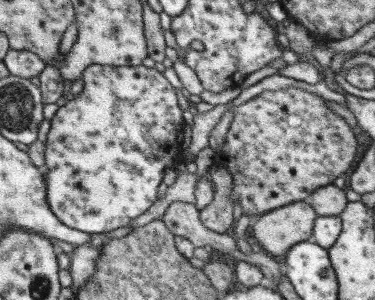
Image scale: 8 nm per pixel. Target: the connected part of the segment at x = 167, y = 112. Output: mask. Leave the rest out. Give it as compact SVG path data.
M89 65L82 70L82 90L70 99L65 105L60 106L50 120L50 127L44 142L44 163L48 172L44 175L46 186L46 201L50 211L64 224L72 229L86 233L106 233L114 231L118 227L124 227L127 223L144 213L152 202L157 198L156 189L162 183L162 172L166 167L175 168L180 162L180 140L176 133L183 127L182 108L185 105L182 95L154 68L142 66L111 66L111 65Z

